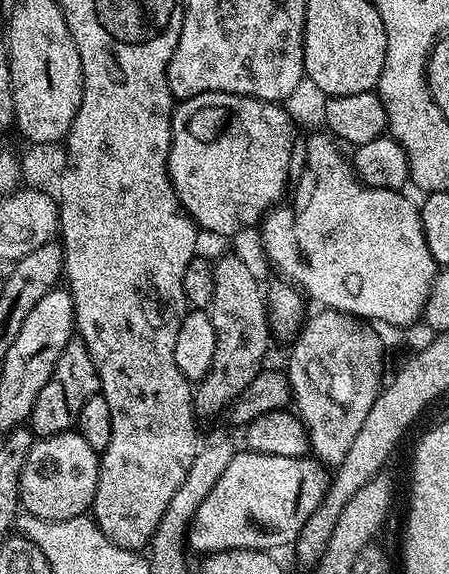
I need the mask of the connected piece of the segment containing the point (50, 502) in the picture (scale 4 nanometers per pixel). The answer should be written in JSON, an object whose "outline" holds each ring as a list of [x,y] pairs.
{"outline":[[[76,429],[52,434],[49,438],[38,437],[27,452],[21,469],[21,479],[17,482],[19,502],[24,513],[52,522],[82,517],[92,507],[100,467],[98,451],[93,450],[91,444],[87,444],[87,440],[83,440],[83,436],[78,434]]]}

